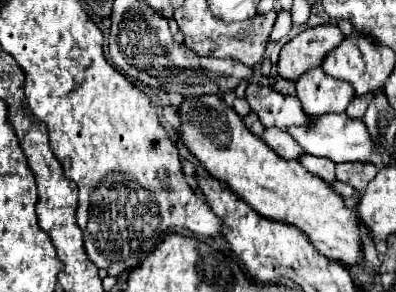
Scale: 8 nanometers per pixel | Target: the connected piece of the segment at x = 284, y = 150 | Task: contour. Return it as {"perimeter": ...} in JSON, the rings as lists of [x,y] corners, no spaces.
{"perimeter":[[[264,130],[262,140],[284,160],[298,160],[302,156],[302,148],[298,146],[298,142],[294,142],[294,138],[284,132],[284,130]]]}

